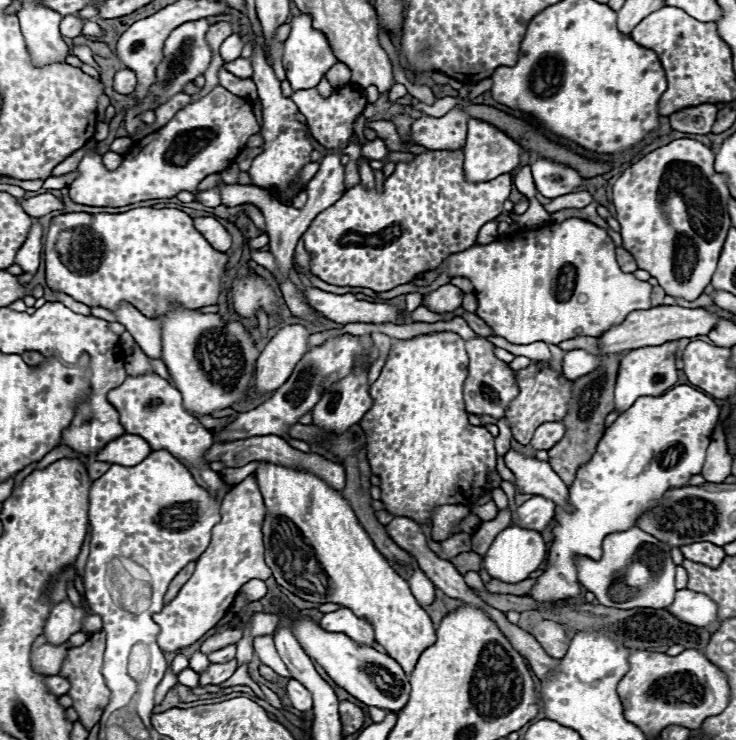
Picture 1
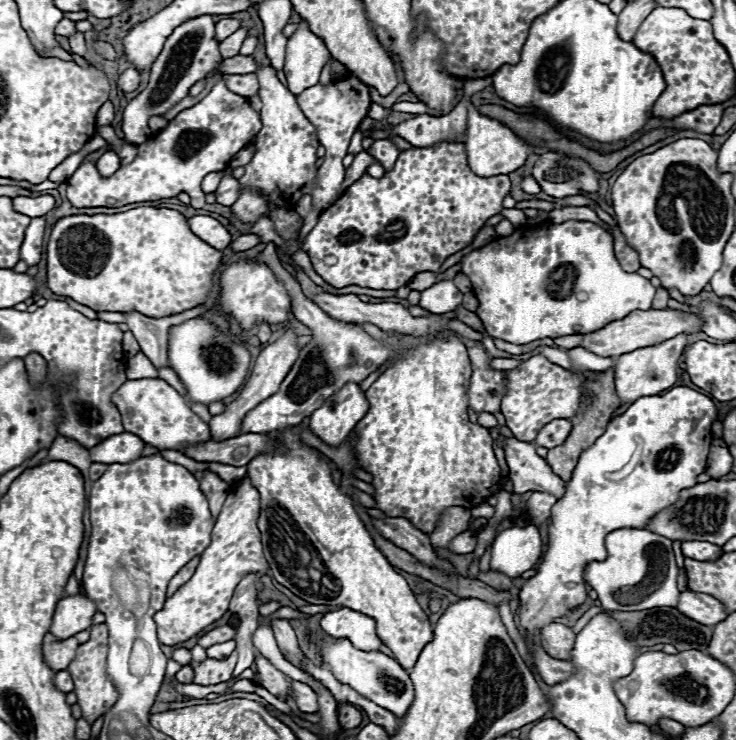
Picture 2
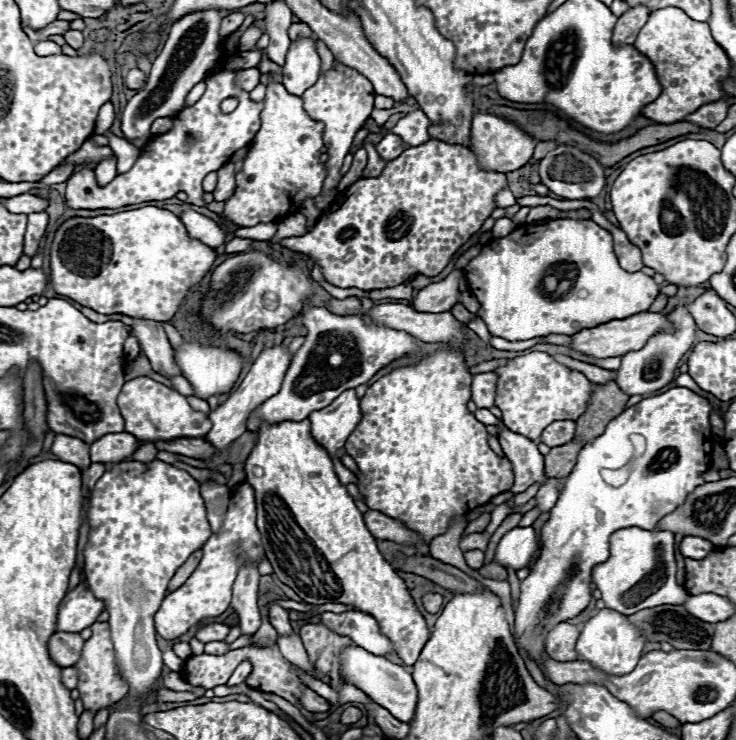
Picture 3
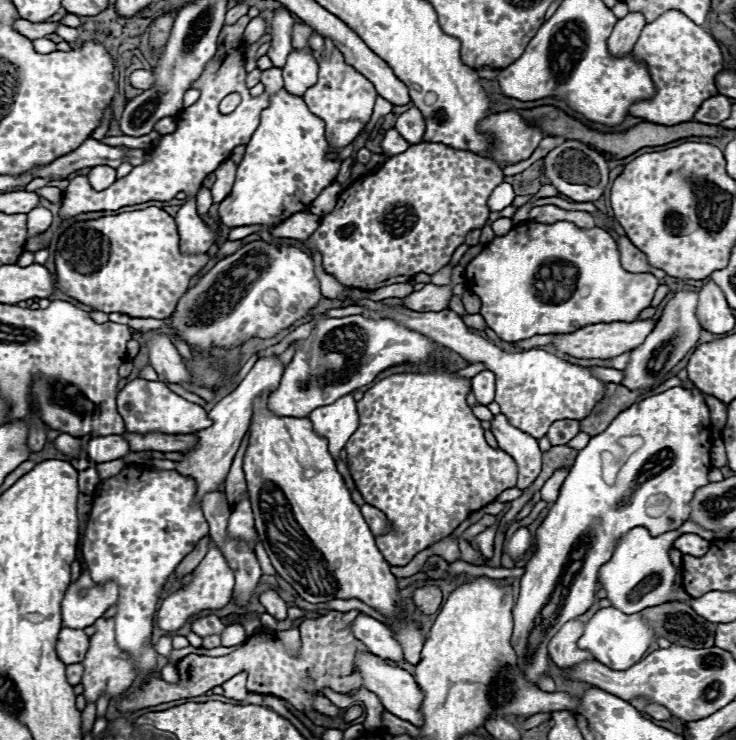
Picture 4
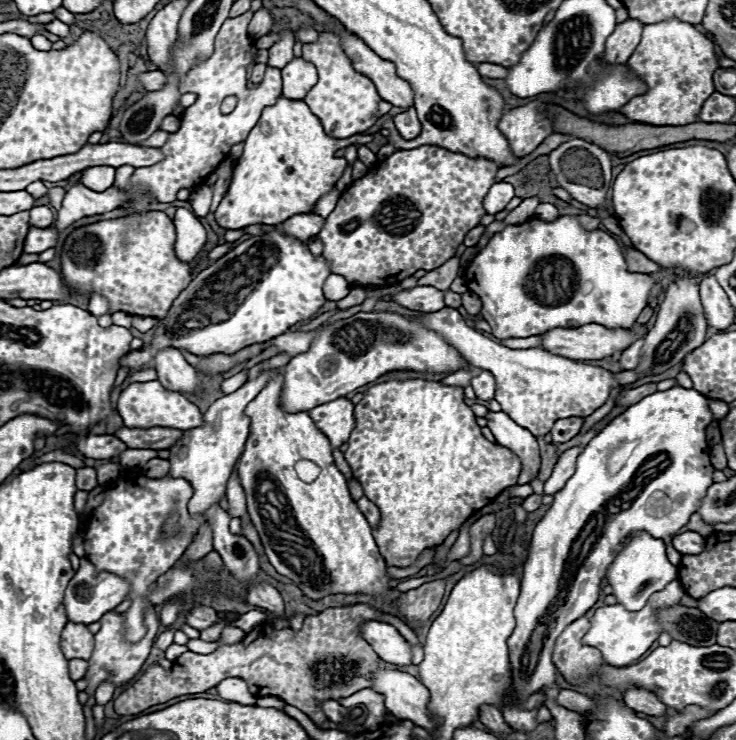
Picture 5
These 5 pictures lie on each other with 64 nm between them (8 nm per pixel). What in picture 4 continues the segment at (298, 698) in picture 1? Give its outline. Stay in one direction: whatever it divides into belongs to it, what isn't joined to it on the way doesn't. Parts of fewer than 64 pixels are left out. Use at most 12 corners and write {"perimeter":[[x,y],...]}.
{"perimeter":[[316,694],[312,708],[326,716],[336,716],[336,708],[328,698]]}

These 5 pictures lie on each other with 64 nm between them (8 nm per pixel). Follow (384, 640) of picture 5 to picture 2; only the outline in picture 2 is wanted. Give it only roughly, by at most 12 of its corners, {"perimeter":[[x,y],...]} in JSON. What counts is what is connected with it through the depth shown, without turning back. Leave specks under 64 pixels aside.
{"perimeter":[[350,608],[328,612],[322,630],[378,650],[376,622]]}

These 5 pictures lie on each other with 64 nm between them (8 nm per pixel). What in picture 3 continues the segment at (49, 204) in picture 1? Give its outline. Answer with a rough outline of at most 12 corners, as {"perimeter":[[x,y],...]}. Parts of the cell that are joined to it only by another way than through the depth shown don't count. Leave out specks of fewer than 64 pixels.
{"perimeter":[[20,194],[4,198],[14,214],[46,210],[50,200]]}

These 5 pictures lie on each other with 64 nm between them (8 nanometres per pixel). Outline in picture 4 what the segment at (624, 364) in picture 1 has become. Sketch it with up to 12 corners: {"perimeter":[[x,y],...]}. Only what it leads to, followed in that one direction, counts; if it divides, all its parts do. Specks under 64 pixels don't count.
{"perimeter":[[676,292],[630,352],[628,390],[660,386],[698,344],[696,292]]}

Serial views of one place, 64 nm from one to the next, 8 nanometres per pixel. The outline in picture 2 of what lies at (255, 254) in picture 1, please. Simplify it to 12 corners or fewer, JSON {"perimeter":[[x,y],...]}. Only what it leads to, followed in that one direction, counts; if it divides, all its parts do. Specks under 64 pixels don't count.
{"perimeter":[[276,250],[258,254],[284,282],[312,342],[240,434],[298,426],[346,382],[362,382],[402,348],[308,300]]}

